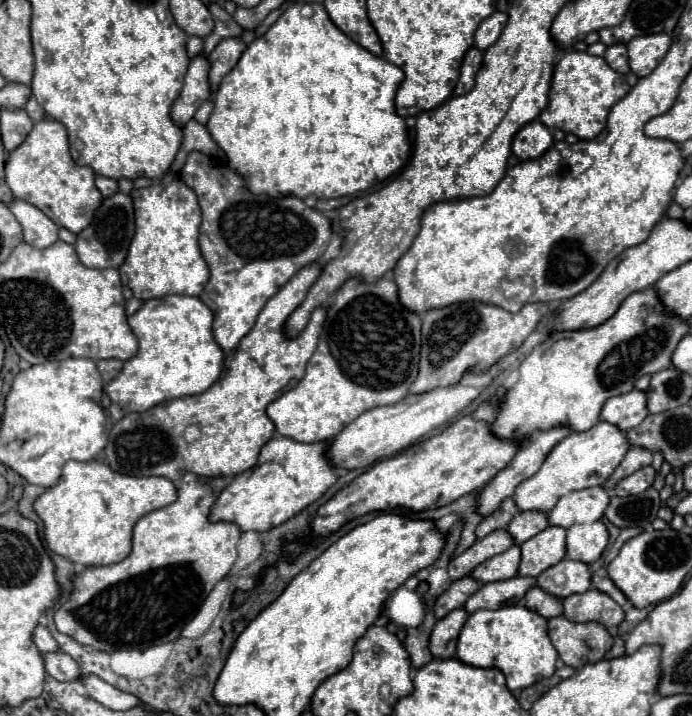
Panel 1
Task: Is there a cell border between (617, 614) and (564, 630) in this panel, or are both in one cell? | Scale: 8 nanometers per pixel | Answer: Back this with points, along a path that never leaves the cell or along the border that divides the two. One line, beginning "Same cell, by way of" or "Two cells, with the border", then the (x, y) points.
Two cells, with the border (563, 615), (571, 622), (581, 624), (597, 622), (597, 624), (601, 624), (608, 631), (613, 632)

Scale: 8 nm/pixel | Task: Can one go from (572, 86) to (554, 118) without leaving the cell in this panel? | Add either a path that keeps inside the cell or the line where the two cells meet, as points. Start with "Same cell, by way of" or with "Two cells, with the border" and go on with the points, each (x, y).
Same cell, by way of (577, 111), (569, 113)

